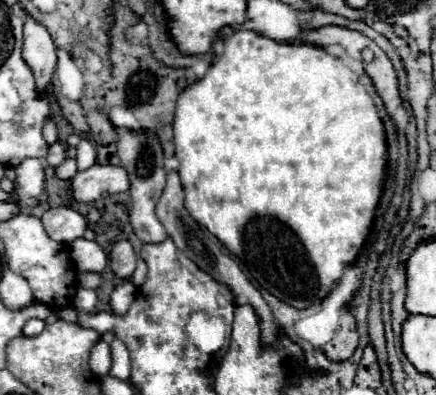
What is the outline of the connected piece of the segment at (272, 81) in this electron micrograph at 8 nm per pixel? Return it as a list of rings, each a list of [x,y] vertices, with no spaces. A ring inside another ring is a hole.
[[[236,31],[224,41],[224,53],[210,67],[204,79],[184,89],[176,103],[174,119],[174,149],[180,161],[180,181],[184,187],[184,205],[194,221],[216,235],[242,263],[250,275],[274,297],[288,301],[296,309],[306,309],[320,303],[344,275],[346,267],[362,253],[370,237],[374,211],[382,199],[382,179],[386,169],[386,133],[372,95],[360,83],[358,75],[348,69],[338,57],[310,43],[278,43],[254,31]]]

